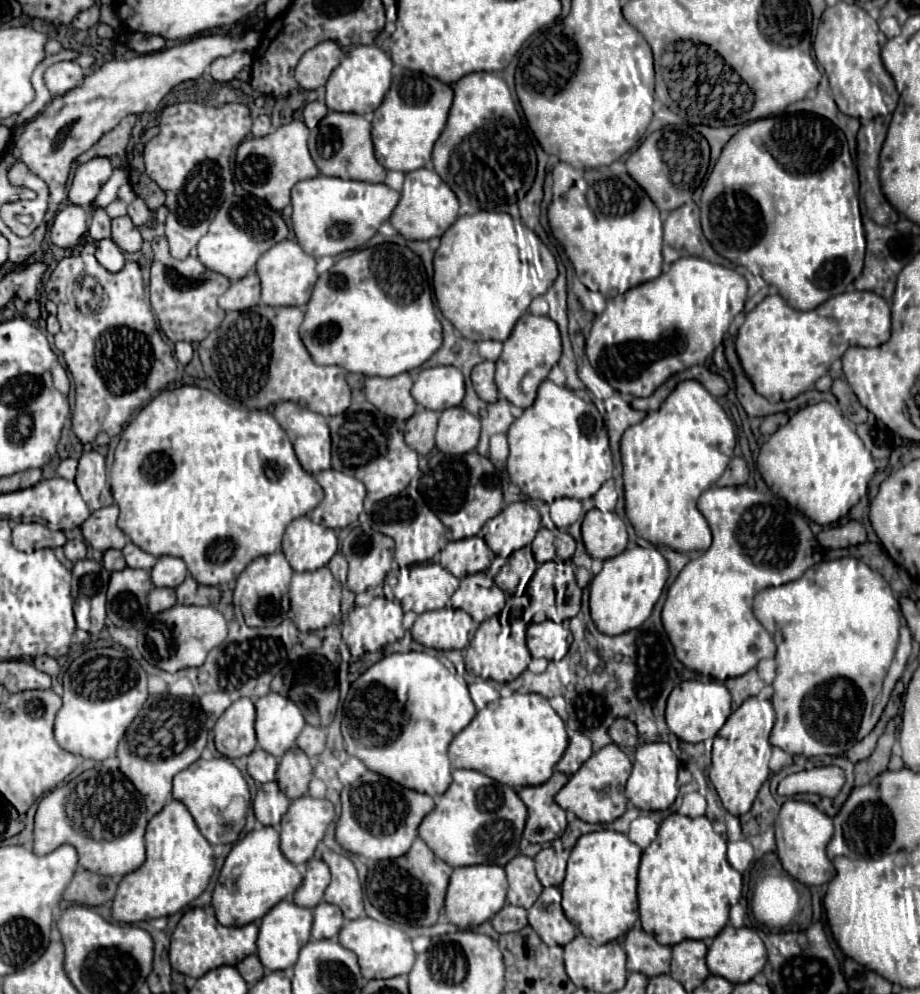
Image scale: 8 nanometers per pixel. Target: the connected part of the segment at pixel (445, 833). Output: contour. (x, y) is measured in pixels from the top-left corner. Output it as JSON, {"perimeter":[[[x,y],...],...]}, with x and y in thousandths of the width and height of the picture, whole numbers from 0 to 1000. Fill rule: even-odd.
{"perimeter":[[[493,775],[489,793],[476,803],[474,813],[459,825],[457,843],[489,871],[539,869],[550,871],[565,855],[574,815],[561,795],[517,775]]]}

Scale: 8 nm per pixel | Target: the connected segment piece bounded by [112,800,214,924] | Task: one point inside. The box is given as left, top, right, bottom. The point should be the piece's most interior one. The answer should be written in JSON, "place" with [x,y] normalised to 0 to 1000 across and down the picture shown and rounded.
{"place":[195,867]}

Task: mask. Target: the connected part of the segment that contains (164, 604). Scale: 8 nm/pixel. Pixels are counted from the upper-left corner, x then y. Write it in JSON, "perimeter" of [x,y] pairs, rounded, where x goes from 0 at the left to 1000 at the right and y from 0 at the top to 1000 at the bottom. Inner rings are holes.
{"perimeter":[[[167,592],[161,600],[161,612],[165,618],[178,616],[180,612],[187,612],[191,608],[191,600],[187,592]]]}

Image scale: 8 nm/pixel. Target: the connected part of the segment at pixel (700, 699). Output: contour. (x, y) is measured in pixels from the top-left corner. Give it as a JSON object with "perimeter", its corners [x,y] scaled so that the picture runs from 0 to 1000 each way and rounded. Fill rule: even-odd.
{"perimeter":[[[746,684],[739,686],[730,698],[726,700],[724,710],[724,728],[728,736],[733,736],[743,746],[765,746],[770,742],[776,742],[780,734],[787,730],[789,722],[793,720],[793,696],[789,696],[787,686],[772,684]]]}

